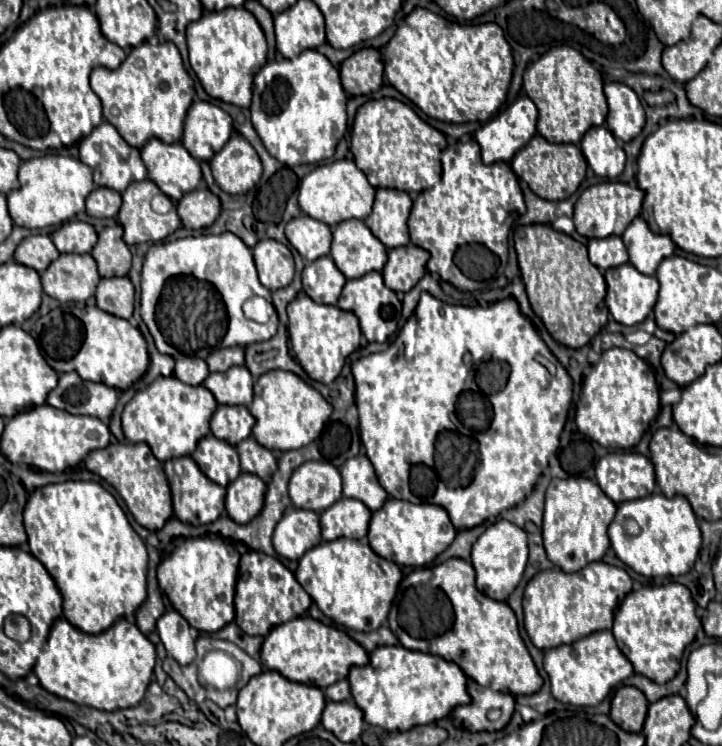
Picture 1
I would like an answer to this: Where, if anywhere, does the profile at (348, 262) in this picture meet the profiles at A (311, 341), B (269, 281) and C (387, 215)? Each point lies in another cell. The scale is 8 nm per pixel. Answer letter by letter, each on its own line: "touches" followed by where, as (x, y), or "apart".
A: apart
B: apart
C: touches (375, 235)

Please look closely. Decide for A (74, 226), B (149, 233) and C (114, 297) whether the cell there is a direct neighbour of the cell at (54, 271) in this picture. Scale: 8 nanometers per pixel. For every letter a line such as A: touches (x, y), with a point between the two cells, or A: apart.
A: touches (75, 252)
B: apart
C: touches (96, 287)

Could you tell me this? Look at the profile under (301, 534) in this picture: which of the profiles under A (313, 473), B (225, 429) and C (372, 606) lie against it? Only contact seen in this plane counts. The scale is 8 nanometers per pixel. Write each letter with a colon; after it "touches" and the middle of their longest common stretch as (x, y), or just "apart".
A: touches (305, 508)
B: apart
C: touches (309, 548)

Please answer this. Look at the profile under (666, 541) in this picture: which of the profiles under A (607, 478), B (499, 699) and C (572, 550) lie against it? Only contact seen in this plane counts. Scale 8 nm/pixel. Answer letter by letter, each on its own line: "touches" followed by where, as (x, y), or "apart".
A: touches (637, 498)
B: apart
C: touches (609, 525)

